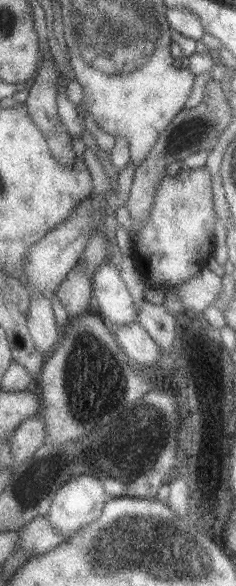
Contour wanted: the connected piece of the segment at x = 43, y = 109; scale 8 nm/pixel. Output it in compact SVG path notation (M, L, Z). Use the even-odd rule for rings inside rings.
M52 59L40 61L37 72L34 78L27 86L27 97L23 102L28 118L40 129L42 136L47 144L47 149L52 155L52 158L64 168L70 169L74 162L74 151L70 145L71 136L66 132L62 123L58 120L56 108L56 94L58 90L56 83L58 80L58 71Z

